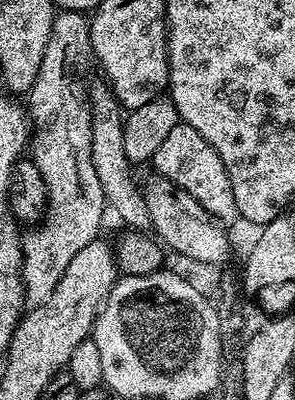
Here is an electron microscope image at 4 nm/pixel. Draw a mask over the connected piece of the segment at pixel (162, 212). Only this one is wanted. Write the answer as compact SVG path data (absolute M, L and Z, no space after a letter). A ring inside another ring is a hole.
M155 174L152 177L148 184L142 185L145 206L149 206L151 232L172 252L193 258L197 263L223 266L231 252L231 240L222 232L220 221L210 216L193 194L178 188L166 176Z

